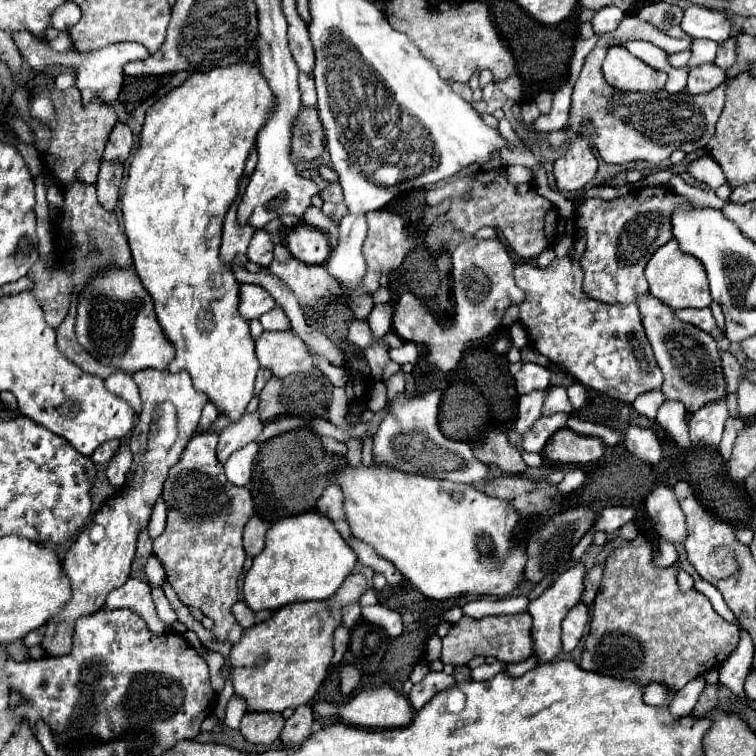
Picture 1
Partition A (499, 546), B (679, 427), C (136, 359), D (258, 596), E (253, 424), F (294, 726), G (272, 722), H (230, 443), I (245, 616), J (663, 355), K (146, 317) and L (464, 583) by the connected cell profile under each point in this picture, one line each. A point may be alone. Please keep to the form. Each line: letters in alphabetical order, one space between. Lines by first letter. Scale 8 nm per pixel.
A L
B
C K
D
E H
F
G
I
J

